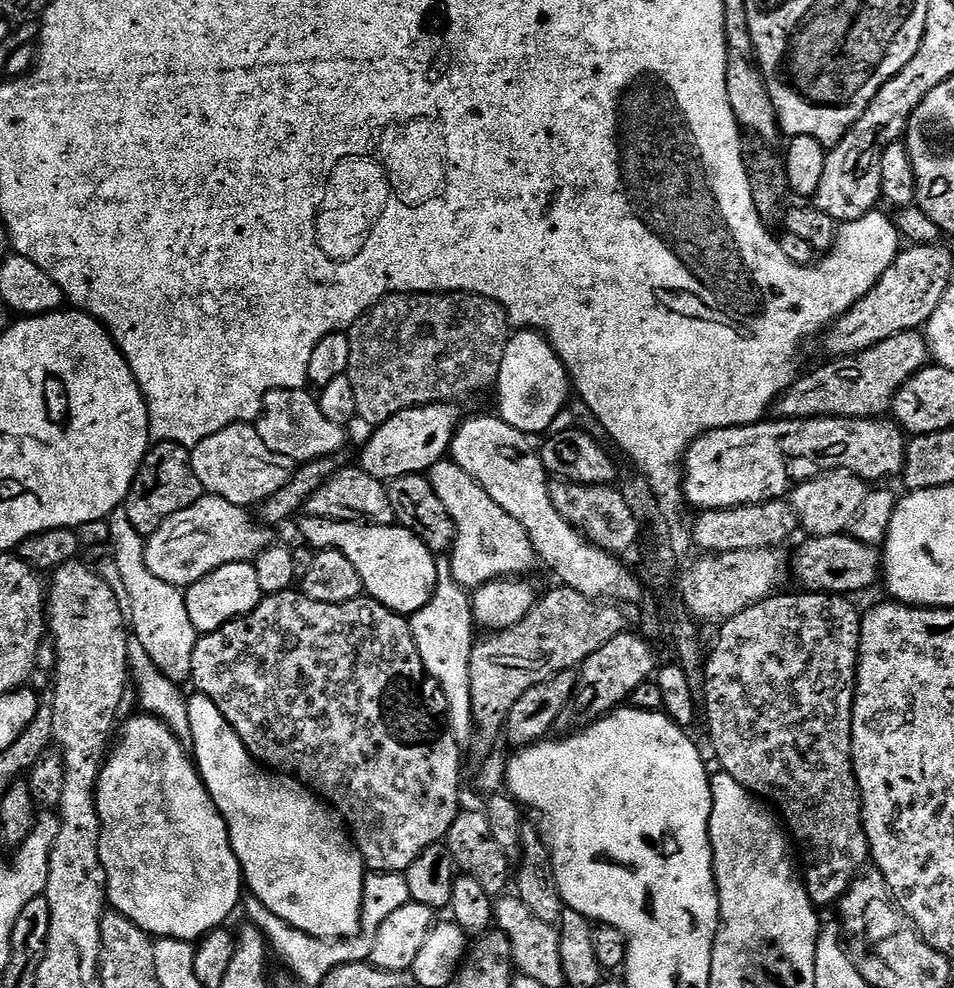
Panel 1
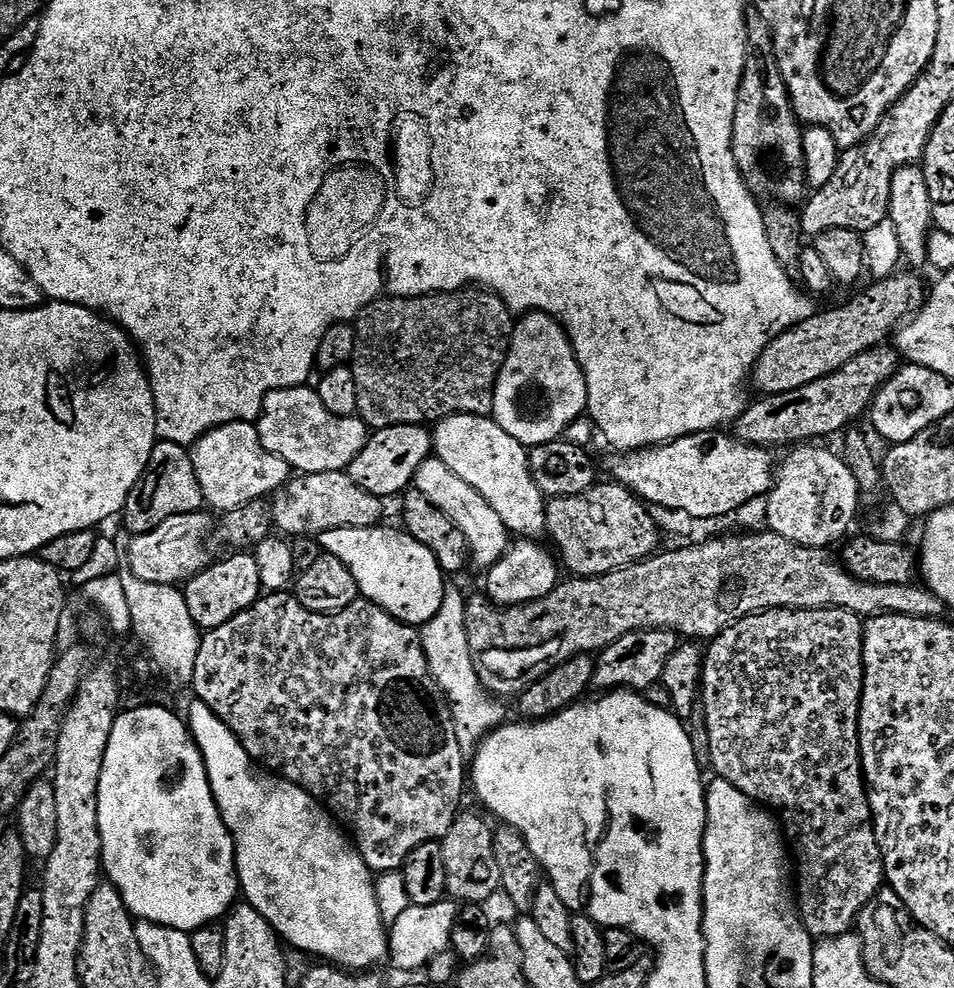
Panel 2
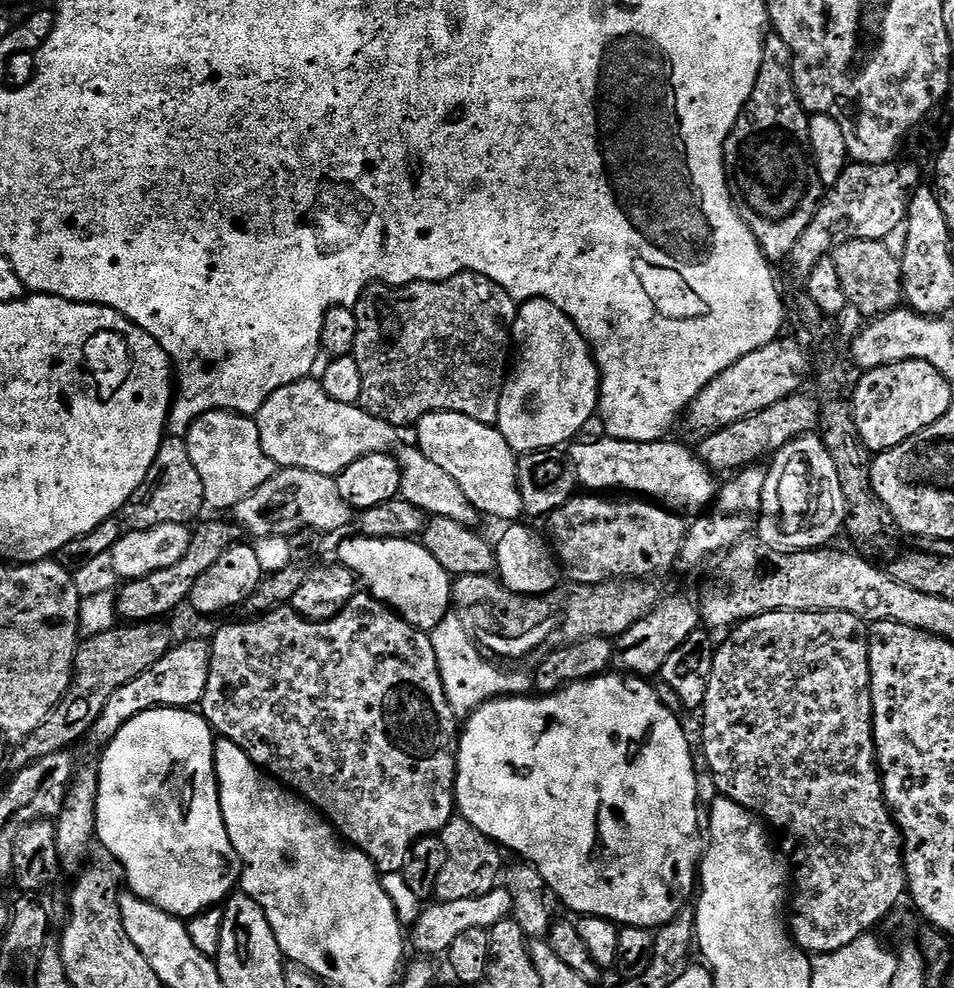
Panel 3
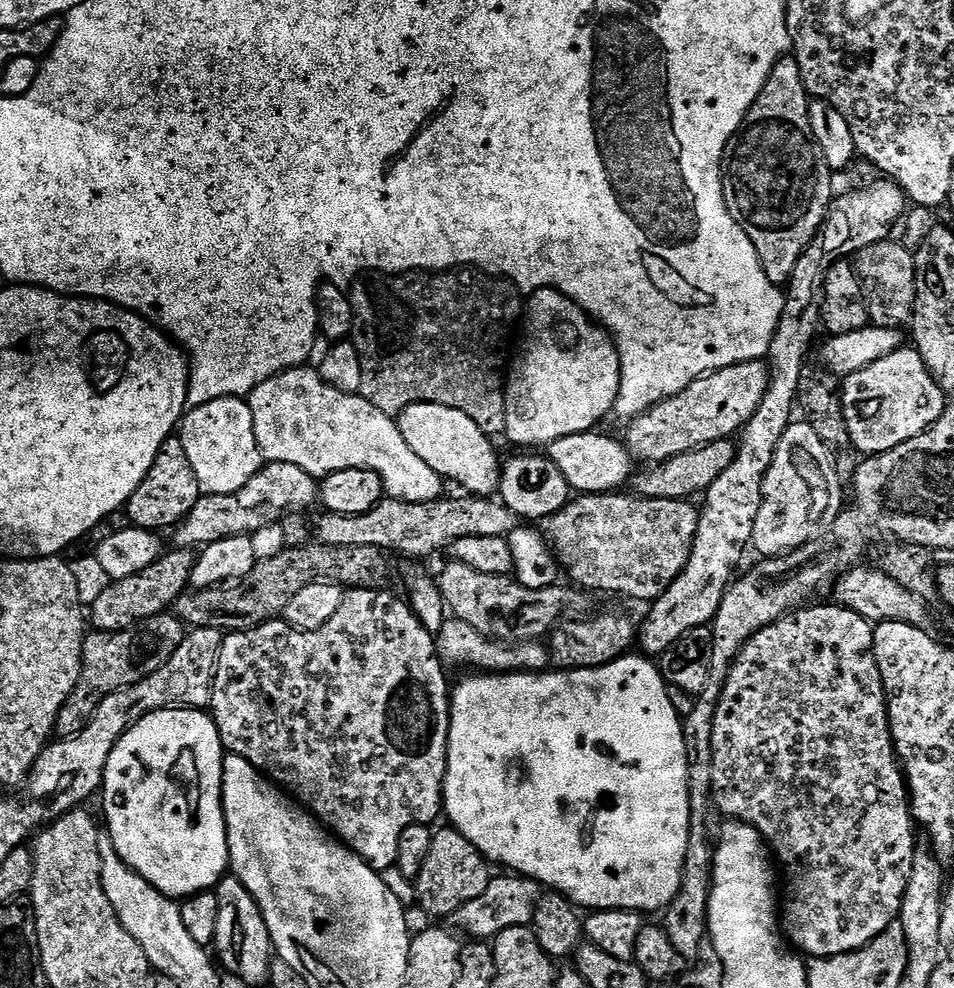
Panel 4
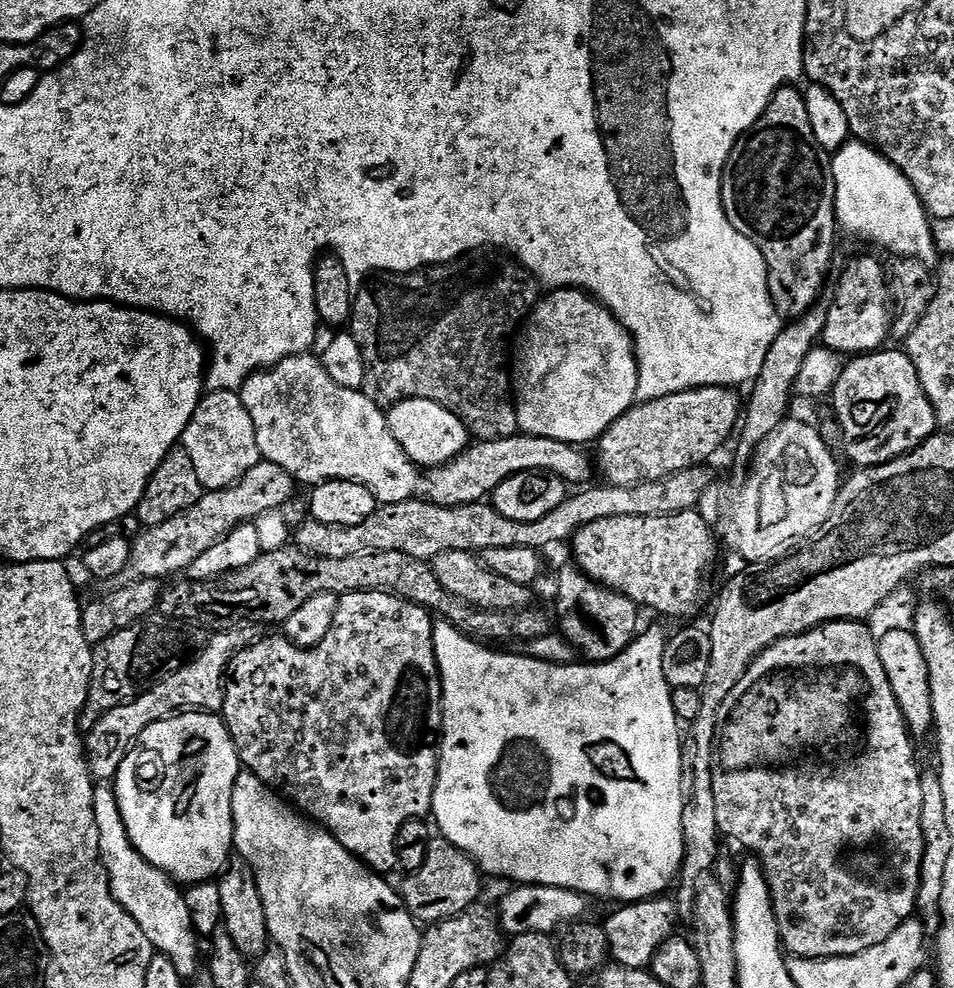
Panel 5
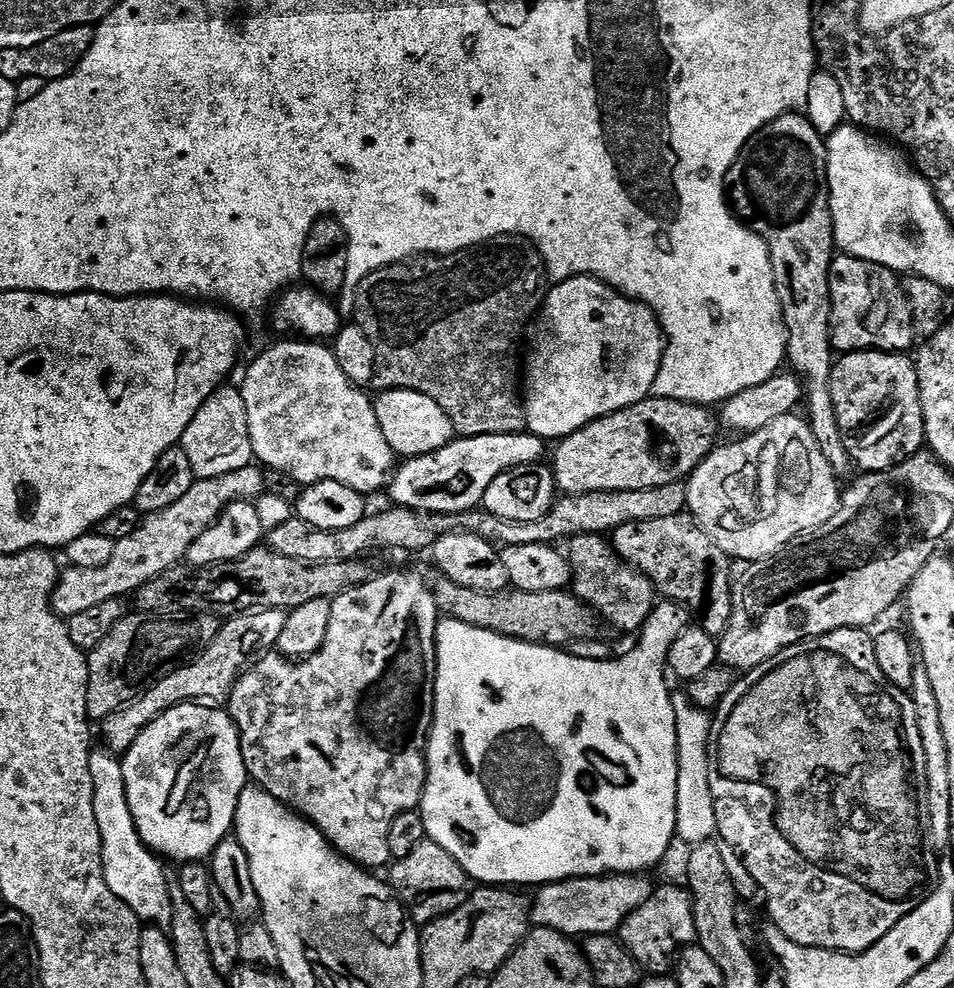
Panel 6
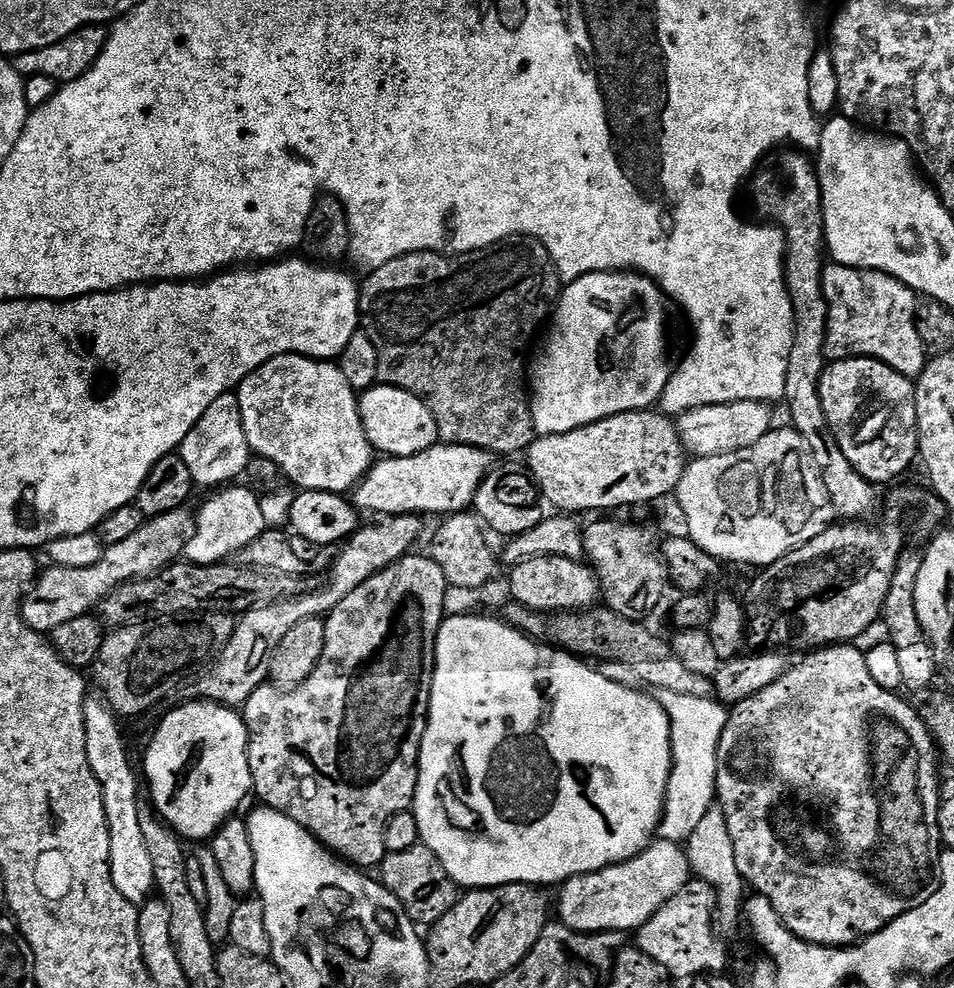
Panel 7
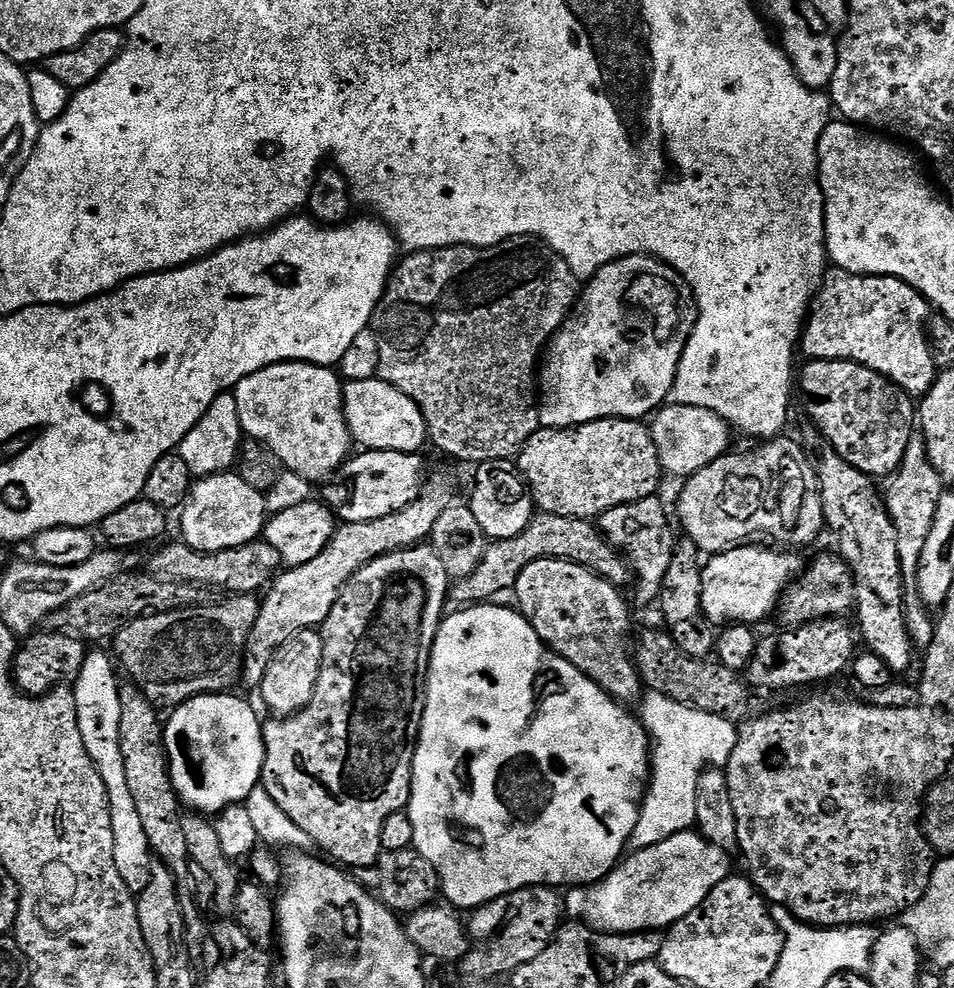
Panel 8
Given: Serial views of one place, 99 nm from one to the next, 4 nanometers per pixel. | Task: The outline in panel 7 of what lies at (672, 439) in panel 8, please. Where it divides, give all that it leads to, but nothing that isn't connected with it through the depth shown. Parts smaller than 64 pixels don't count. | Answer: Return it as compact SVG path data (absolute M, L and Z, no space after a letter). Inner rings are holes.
M739 400L733 404L703 404L701 408L690 409L678 420L685 453L699 458L730 454L754 446L754 442L762 439L773 427L772 412L768 408L771 407L762 400Z

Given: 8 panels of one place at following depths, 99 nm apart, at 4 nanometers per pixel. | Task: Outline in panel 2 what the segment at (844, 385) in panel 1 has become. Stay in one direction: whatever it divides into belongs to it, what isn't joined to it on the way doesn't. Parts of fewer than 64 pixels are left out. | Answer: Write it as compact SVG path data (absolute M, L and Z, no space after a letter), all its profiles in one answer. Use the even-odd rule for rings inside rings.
M877 346L866 350L834 370L834 374L810 382L810 386L798 386L798 390L786 390L786 394L761 395L756 398L760 400L753 399L748 409L734 421L734 435L741 444L775 450L816 442L819 436L832 436L835 432L843 433L851 420L871 409L878 390L901 364L895 347Z

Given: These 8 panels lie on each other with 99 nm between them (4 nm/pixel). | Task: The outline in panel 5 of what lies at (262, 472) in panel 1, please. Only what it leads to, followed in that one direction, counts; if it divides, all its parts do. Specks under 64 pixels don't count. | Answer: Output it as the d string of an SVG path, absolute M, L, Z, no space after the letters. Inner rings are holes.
M235 391L208 392L194 410L182 437L182 446L198 470L198 482L205 490L228 488L237 484L255 464L260 463L260 447L254 418Z

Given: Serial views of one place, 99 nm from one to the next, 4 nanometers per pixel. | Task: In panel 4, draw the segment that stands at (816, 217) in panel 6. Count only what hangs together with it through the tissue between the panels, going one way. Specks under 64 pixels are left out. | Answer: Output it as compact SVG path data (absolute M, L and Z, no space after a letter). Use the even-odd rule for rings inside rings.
M795 58L780 59L774 66L770 78L764 83L764 89L756 99L756 105L748 113L746 127L735 137L734 143L726 153L726 171L722 176L724 200L728 203L728 209L736 224L742 226L742 230L756 247L761 266L772 279L772 283L777 286L790 280L799 256L824 225L834 199L834 169L826 162L822 146L818 146L814 138L808 113L809 103L810 93L800 73L799 62Z

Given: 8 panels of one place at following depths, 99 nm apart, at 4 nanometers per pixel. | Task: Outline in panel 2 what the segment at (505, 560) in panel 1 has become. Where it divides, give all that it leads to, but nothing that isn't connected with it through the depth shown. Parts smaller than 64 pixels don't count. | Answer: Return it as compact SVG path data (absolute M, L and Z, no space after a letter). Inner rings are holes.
M435 458L424 460L416 475L414 488L415 491L426 494L426 498L430 498L430 502L434 502L434 506L438 506L442 514L452 519L453 526L462 534L466 534L473 565L477 564L481 570L487 570L493 568L504 557L504 553L510 547L508 527L504 525L502 518L498 518L497 512L489 506L486 498L482 498L482 494L478 494L474 486L462 482L462 478L458 478L458 474L454 474L454 470L446 466L446 462Z

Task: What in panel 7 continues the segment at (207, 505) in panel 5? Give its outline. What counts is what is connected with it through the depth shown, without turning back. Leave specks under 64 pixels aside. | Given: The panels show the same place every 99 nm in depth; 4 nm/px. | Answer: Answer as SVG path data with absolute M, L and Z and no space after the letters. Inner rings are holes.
M185 506L176 508L161 516L145 519L144 524L126 542L118 542L105 547L102 558L94 566L48 566L39 573L38 579L27 589L22 601L24 621L35 632L51 634L62 622L70 618L89 615L99 609L100 602L105 600L119 584L127 580L147 578L163 572L165 568L177 563L184 556L184 547L196 533L196 517L193 509Z

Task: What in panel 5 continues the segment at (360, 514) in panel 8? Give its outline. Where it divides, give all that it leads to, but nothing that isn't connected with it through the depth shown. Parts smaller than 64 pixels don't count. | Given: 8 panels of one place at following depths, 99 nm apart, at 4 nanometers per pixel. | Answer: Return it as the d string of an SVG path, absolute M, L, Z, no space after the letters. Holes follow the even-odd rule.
M517 434L501 440L473 443L461 456L448 464L437 464L420 477L419 495L431 504L458 506L481 503L495 492L501 482L519 472L552 472L572 486L584 486L594 476L594 464L588 461L587 451L577 445L558 442L554 438ZM476 444L476 445L475 445ZM576 484L576 485L575 485ZM485 495L485 496L484 496Z

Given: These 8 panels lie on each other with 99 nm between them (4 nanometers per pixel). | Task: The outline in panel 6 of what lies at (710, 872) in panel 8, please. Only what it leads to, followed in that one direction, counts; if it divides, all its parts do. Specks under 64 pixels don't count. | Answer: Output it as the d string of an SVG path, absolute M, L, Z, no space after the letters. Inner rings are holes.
M613 874L610 876L582 876L578 880L559 880L557 884L546 884L539 889L540 892L530 904L530 920L537 928L558 930L563 936L583 938L585 936L607 936L615 933L620 924L638 906L654 895L654 884L648 881L644 874Z

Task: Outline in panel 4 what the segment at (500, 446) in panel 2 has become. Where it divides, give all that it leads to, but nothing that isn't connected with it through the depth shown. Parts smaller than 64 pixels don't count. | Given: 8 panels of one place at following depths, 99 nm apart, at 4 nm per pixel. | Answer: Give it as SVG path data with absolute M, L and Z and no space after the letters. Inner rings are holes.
M415 404L398 417L400 433L406 438L410 450L430 466L445 481L461 484L465 493L488 498L499 489L502 460L496 457L493 441L462 410L437 404Z

